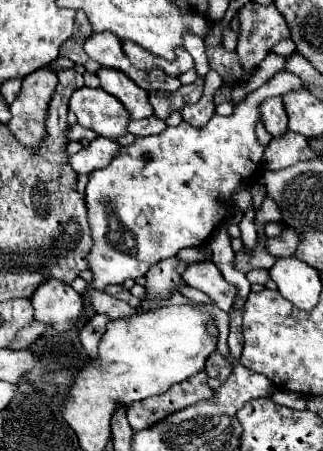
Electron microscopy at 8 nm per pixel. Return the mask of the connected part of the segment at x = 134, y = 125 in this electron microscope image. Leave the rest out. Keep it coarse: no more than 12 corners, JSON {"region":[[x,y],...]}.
{"region":[[155,116],[131,120],[127,132],[135,136],[161,134],[167,128]]}

